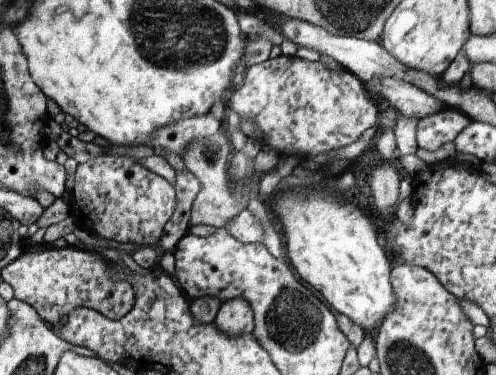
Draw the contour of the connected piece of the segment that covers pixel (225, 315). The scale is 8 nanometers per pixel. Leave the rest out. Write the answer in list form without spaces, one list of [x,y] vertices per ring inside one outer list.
[[[244,297],[224,301],[214,323],[227,335],[252,333],[255,327],[253,306]]]

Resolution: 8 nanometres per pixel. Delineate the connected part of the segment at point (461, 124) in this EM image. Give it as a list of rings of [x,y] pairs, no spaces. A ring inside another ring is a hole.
[[[444,107],[442,111],[418,121],[416,143],[420,149],[428,152],[436,151],[444,144],[454,141],[470,121],[464,113]]]

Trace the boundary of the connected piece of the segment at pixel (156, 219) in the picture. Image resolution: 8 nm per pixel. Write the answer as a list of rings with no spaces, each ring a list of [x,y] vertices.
[[[102,154],[77,166],[69,216],[76,228],[85,229],[98,237],[154,247],[160,242],[164,226],[177,208],[176,197],[172,184],[146,169],[137,158]]]

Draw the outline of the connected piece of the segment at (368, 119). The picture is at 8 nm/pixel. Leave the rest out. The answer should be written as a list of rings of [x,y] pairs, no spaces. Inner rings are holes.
[[[280,55],[252,65],[245,72],[242,86],[235,88],[228,105],[240,116],[256,122],[258,130],[264,132],[268,140],[266,143],[264,138],[258,139],[262,146],[272,145],[281,155],[302,152],[301,160],[352,144],[359,140],[365,130],[379,122],[376,106],[368,100],[362,82],[354,74],[346,72],[344,68],[334,71],[319,60],[307,61],[295,55]]]

